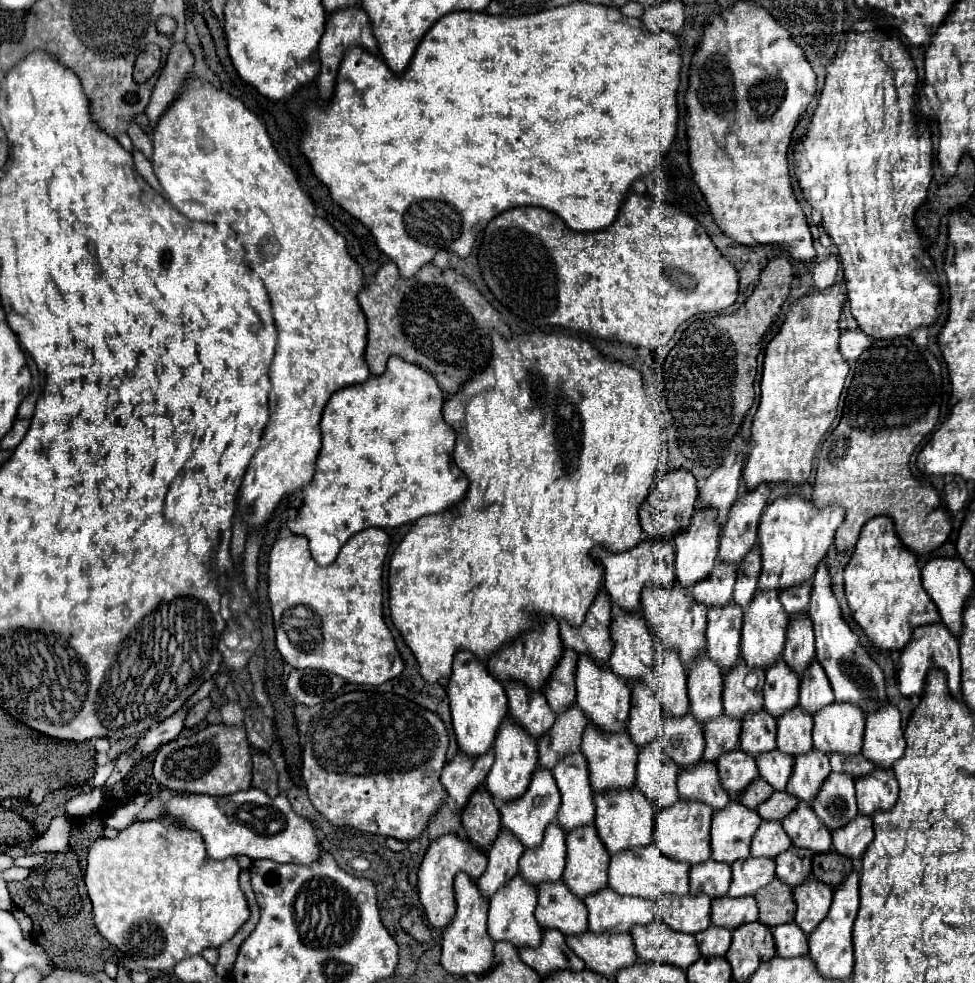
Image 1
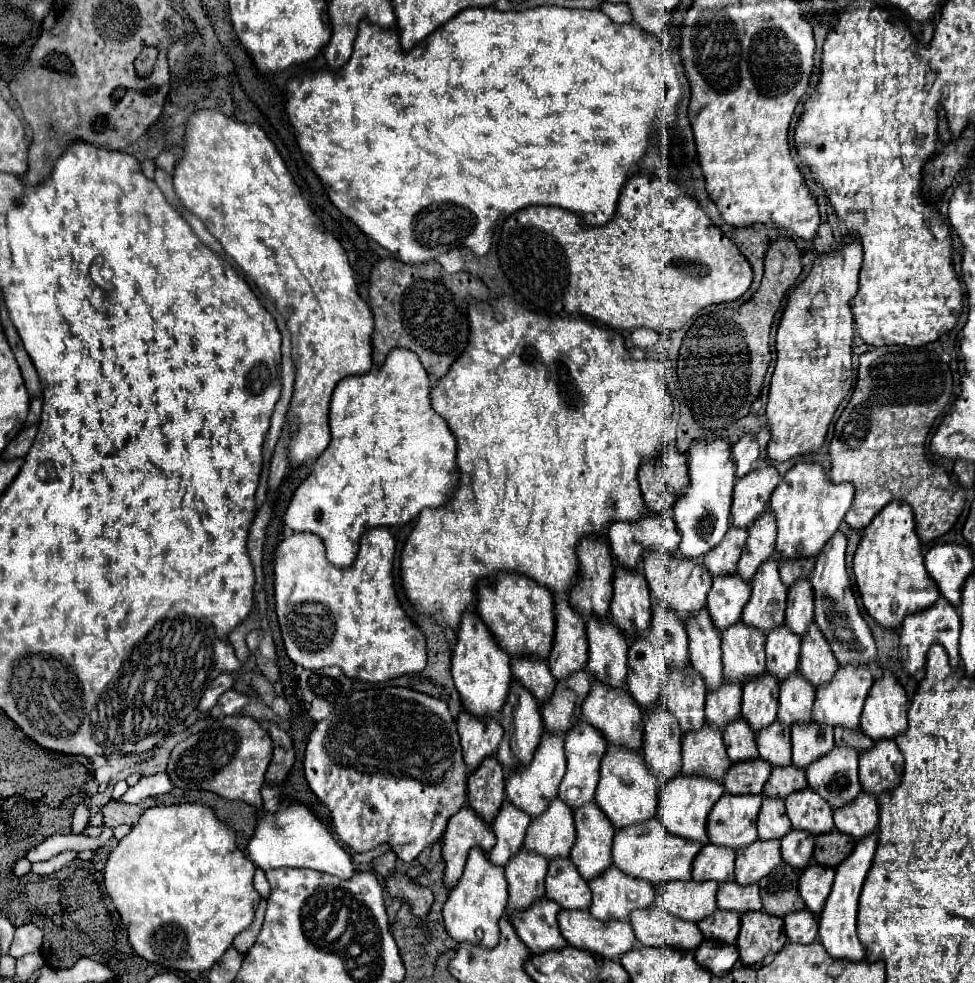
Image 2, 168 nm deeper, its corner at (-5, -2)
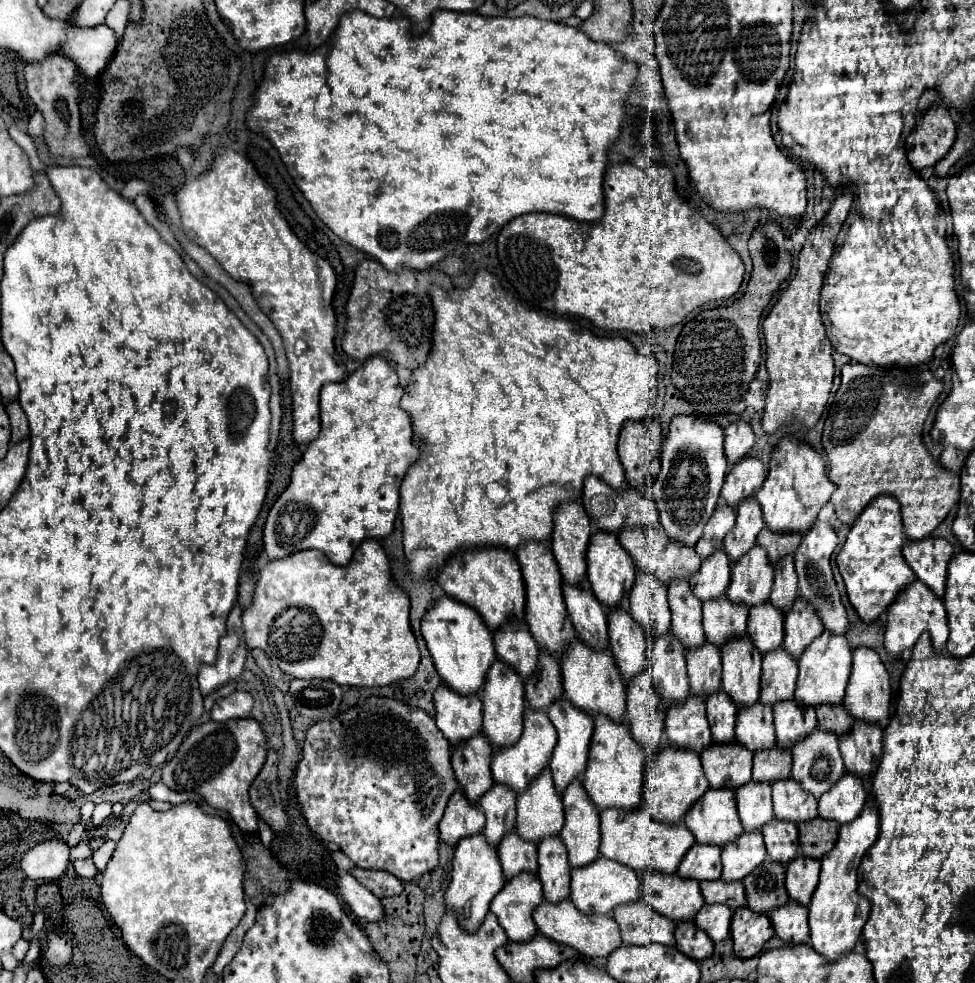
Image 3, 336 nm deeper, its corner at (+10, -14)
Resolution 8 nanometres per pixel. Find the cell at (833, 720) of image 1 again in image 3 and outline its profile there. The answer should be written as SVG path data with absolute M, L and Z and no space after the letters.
M826 632L810 644L808 650L804 650L804 658L798 662L800 676L796 684L796 704L798 706L842 706L846 696L846 686L852 672L852 650L846 642L846 638L828 636Z

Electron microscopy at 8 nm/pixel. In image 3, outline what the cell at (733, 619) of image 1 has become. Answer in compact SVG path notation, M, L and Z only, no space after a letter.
M716 552L712 560L704 560L696 576L690 580L692 594L706 602L706 600L720 600L726 596L726 590L730 586L730 560L728 556Z

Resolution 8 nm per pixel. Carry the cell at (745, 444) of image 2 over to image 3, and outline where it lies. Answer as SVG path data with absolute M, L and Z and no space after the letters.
M736 422L726 428L724 454L730 468L734 468L740 460L744 460L752 446L754 446L754 434L748 422Z

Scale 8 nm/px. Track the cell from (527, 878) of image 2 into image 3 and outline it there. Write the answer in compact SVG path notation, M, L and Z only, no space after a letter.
M516 832L512 836L504 836L504 844L498 848L498 858L506 882L522 872L538 872L536 848L532 848L532 844L520 844L520 840L516 840Z

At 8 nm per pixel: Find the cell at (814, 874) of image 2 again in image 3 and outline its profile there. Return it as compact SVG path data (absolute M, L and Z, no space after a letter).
M796 856L796 860L786 868L786 890L790 894L790 900L800 906L808 906L818 886L818 874L818 860L804 860L804 856Z

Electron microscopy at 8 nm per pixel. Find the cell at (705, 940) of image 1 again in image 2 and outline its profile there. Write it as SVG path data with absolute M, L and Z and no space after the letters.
M717 908L711 916L707 916L707 920L701 920L697 926L701 928L705 938L735 944L741 926L741 916L739 912L719 912Z

